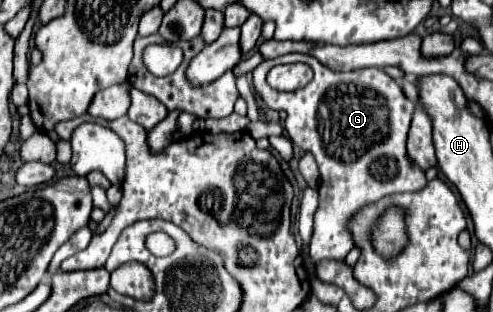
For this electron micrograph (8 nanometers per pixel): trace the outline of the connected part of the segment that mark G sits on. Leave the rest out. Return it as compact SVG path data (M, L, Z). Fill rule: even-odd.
M284 54L274 60L264 60L252 76L264 106L288 112L286 132L290 140L316 158L320 170L320 202L310 240L310 258L314 262L346 258L354 242L344 226L358 208L394 192L418 192L426 186L424 172L414 168L406 154L406 134L414 104L404 96L402 86L382 68L334 72L310 54ZM286 62L306 62L314 70L314 80L294 92L270 88L266 82L268 70Z

